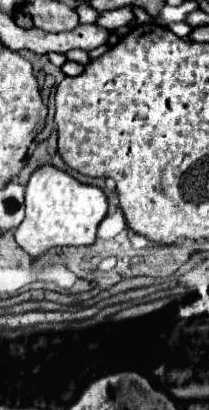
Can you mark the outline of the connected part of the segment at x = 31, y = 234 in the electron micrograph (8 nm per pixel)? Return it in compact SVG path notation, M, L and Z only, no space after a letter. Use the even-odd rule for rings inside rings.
M44 165L26 185L26 219L16 229L16 243L30 255L42 257L52 247L82 247L96 241L96 227L106 217L108 203L94 185L84 185L68 173Z

